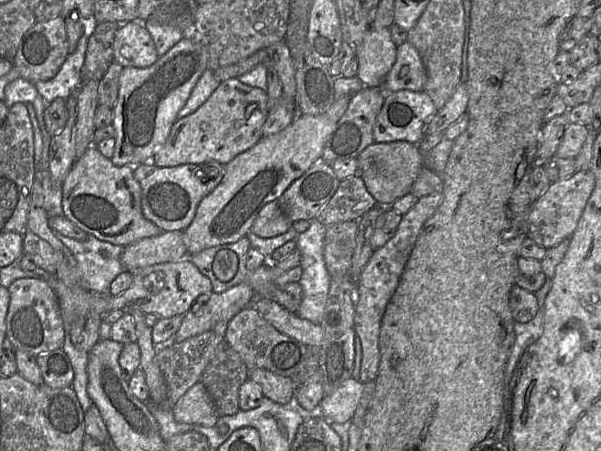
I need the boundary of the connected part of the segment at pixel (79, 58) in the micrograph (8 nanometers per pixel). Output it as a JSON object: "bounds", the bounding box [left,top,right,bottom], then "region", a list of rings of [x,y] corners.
{"bounds":[34,26,92,103],"region":[[[84,26],[84,36],[79,39],[76,49],[68,54],[57,75],[48,81],[38,81],[34,84],[37,91],[48,103],[56,98],[66,100],[80,87],[88,38],[92,32],[91,26]]]}

